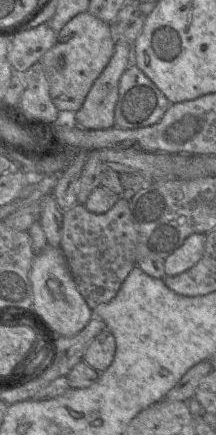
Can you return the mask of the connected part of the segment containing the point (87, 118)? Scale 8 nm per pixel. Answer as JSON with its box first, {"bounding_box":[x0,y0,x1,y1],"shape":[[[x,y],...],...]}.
{"bounding_box":[75,43,135,130],"shape":[[[115,43],[111,59],[94,81],[82,107],[75,114],[79,127],[106,130],[115,126],[114,112],[119,81],[129,65],[135,65],[133,44]]]}

